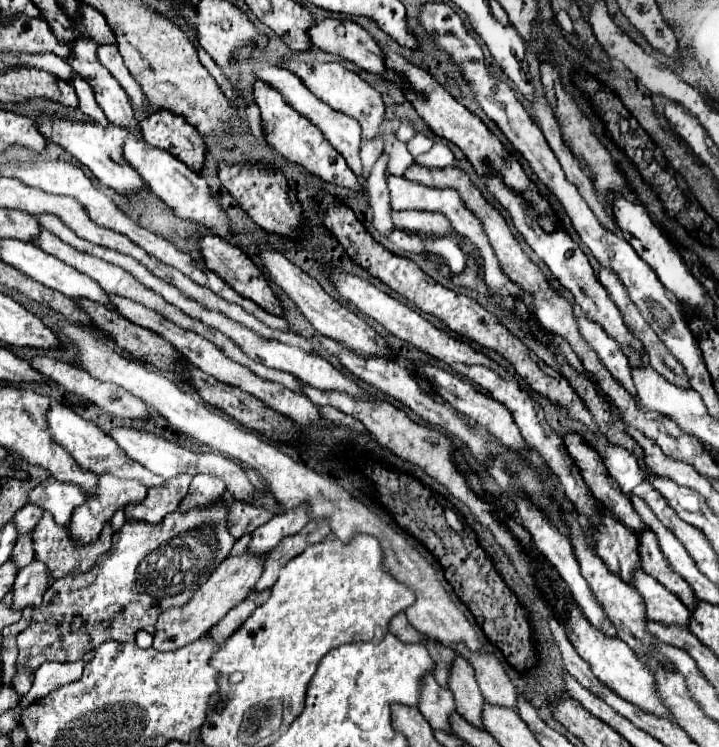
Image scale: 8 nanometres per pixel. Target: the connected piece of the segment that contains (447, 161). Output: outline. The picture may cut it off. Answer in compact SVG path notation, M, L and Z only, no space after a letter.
M436 142L428 152L416 156L414 160L416 160L420 166L444 168L444 166L452 166L452 162L454 162L454 154L450 152L448 146L444 146L442 142Z

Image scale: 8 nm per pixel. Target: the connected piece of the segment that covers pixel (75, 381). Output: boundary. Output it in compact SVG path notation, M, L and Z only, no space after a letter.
M34 356L34 358L30 360L30 364L32 364L34 370L42 372L42 376L46 376L48 380L56 382L58 386L66 388L68 392L74 392L74 394L78 394L78 396L94 402L96 406L104 408L104 410L106 410L108 414L112 414L112 416L128 418L128 420L134 420L134 418L148 420L148 416L150 416L150 412L148 412L148 408L146 408L146 404L144 404L142 400L138 400L136 396L132 396L130 392L126 392L124 388L120 388L120 386L116 386L116 384L100 382L98 378L90 376L90 374L88 374L86 370L82 370L82 368L76 368L76 366L72 366L72 364L66 364L66 362L58 360L58 358L50 358L50 356Z

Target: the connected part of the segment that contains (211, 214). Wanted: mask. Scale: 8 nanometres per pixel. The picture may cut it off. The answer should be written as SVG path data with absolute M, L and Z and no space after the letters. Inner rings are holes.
M128 136L124 140L122 146L124 158L128 160L128 164L140 174L140 178L146 182L146 186L160 196L180 218L188 218L194 222L200 222L204 226L208 226L214 234L222 236L224 240L230 240L230 230L228 230L228 218L222 212L222 208L216 204L216 200L212 200L210 196L210 188L206 184L206 180L202 176L198 176L194 170L190 170L184 162L180 162L178 158L170 156L170 152L160 150L156 146L150 146L144 140L138 140L134 136Z

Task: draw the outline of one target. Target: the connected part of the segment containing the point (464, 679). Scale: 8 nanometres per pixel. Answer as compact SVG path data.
M458 656L454 660L454 668L450 674L450 690L456 700L456 712L470 724L484 728L482 726L482 710L484 710L484 698L478 688L474 668L472 664Z

